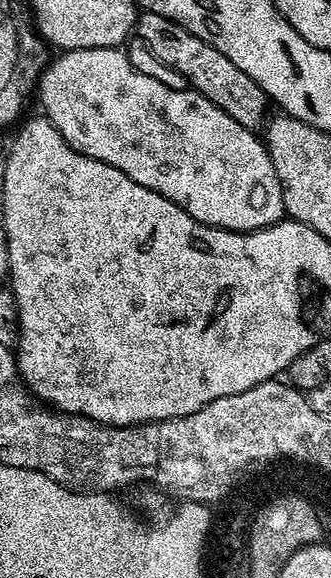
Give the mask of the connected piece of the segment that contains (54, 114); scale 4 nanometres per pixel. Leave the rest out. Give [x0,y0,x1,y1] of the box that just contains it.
[39,48,286,230]

